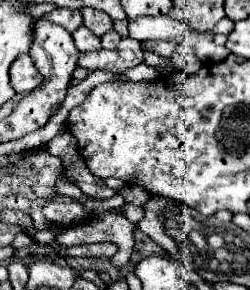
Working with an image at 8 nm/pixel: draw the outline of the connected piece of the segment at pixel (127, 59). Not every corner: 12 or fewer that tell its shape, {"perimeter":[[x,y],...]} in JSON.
{"perimeter":[[131,37],[113,51],[81,53],[77,65],[93,73],[107,69],[123,75],[143,63]]}

